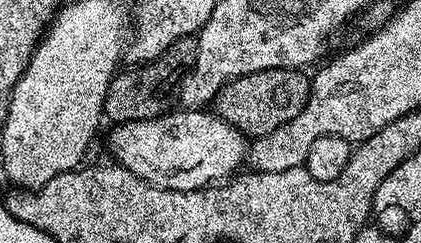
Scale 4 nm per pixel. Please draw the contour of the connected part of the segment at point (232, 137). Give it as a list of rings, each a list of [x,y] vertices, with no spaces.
[[[170,110],[164,116],[156,116],[150,120],[113,124],[111,130],[114,142],[112,159],[131,170],[131,174],[139,174],[139,178],[163,190],[208,188],[211,184],[228,180],[247,160],[246,136],[238,128],[219,118],[212,110]]]

